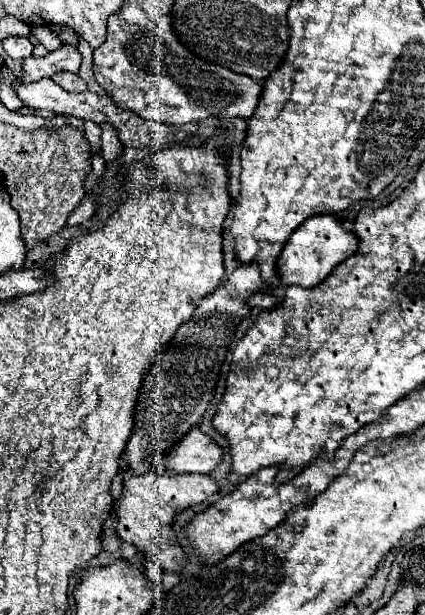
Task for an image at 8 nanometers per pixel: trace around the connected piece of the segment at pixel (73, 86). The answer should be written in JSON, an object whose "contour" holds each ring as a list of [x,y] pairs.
{"contour":[[[56,72],[54,74],[54,82],[60,84],[68,92],[82,92],[82,90],[86,90],[86,82],[82,82],[82,78],[78,74],[74,74],[74,72]]]}

